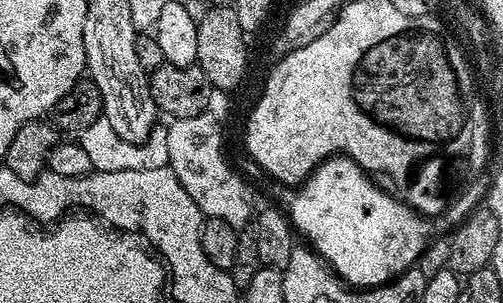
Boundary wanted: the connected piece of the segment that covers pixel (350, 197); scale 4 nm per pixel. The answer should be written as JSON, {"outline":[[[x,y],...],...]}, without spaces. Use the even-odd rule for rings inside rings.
{"outline":[[[336,155],[322,161],[294,190],[295,198],[289,208],[289,220],[298,236],[309,242],[340,277],[351,287],[374,287],[396,280],[416,264],[415,261],[427,249],[431,241],[431,225],[426,216],[406,200],[398,201],[383,189],[378,189],[369,176],[352,157]]]}

